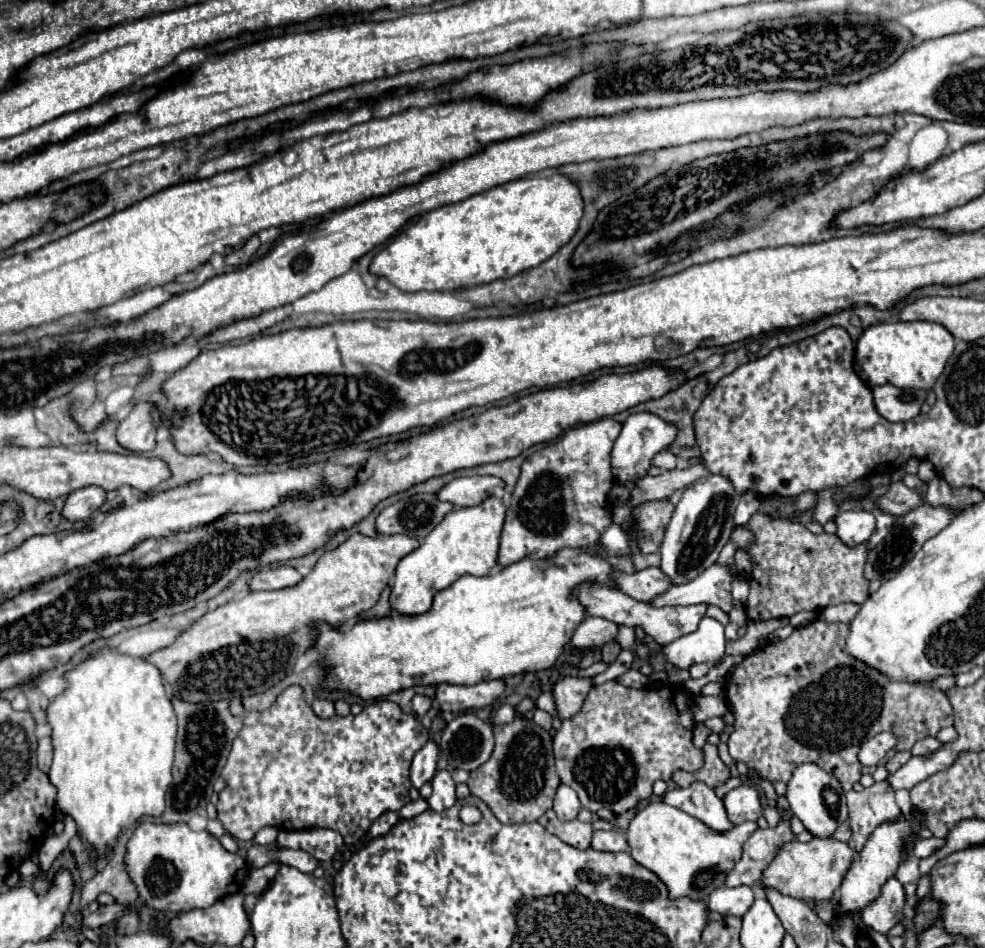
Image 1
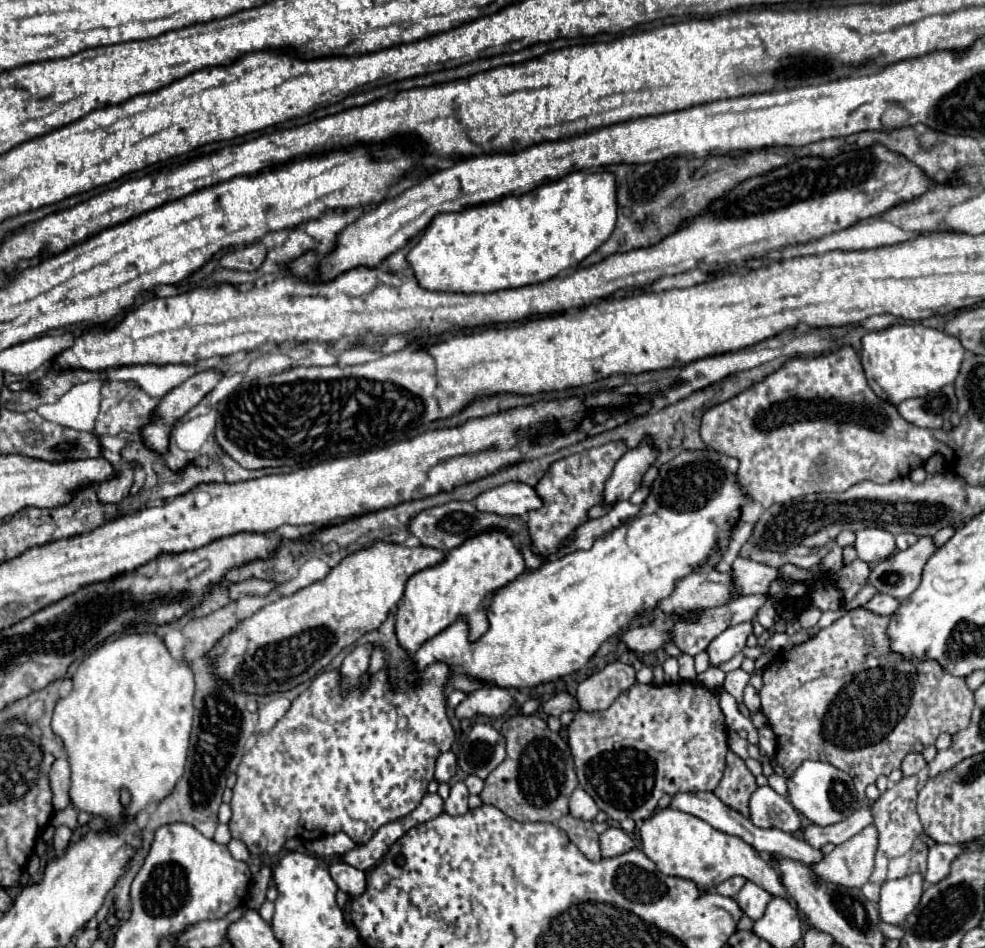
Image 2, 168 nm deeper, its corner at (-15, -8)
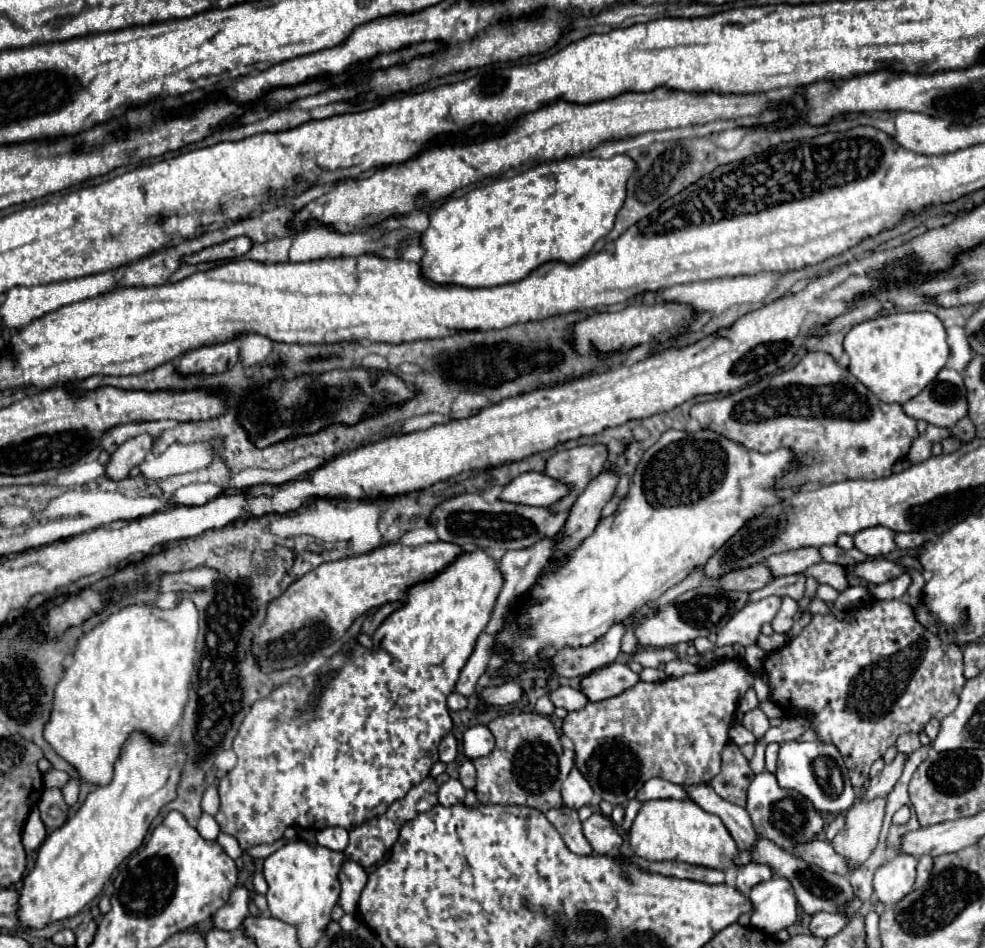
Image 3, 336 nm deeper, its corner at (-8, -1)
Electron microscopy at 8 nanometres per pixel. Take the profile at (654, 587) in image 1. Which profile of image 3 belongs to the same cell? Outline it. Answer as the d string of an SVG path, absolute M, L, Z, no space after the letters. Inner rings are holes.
M752 565L748 569L738 569L732 573L726 573L718 579L718 585L728 591L756 591L764 587L764 583L770 583L774 579L772 571L768 571L766 565Z

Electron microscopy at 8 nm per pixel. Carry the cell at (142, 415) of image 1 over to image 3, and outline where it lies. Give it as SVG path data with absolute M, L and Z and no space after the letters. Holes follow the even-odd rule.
M234 337L224 343L212 343L212 345L204 345L204 347L186 351L178 359L178 371L184 375L194 373L194 371L222 373L236 365L238 353L240 353L240 343L242 343L242 339Z

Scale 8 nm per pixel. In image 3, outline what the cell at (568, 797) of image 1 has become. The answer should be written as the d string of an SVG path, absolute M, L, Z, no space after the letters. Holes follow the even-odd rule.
M576 767L562 783L562 801L570 809L580 809L592 801L592 787Z

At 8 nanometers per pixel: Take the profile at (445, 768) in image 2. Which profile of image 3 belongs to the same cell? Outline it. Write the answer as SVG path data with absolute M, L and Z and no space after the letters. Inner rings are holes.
M448 733L442 741L440 741L440 761L442 763L450 763L456 759L456 753L458 753L458 741L452 733Z

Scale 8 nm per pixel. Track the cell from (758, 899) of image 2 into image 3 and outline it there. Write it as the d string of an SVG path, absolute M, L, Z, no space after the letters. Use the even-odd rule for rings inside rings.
M748 863L748 865L742 865L738 869L738 877L736 877L736 887L738 891L742 891L744 895L750 893L750 889L762 881L768 881L774 877L774 871L768 867L768 865L762 865L762 863Z

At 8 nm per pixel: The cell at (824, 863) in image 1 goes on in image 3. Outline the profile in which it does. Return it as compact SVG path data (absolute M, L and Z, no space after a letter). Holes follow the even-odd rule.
M880 797L880 799L858 799L846 813L846 825L844 829L832 839L832 847L844 855L852 867L858 867L862 865L870 853L876 849L876 843L878 843L878 833L880 833L880 827L882 827L882 821L884 821L884 809L886 809L886 797Z

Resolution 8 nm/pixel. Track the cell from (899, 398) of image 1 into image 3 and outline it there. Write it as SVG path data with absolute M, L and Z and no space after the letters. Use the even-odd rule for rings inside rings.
M944 367L924 391L902 407L914 419L924 419L930 425L950 429L968 415L964 377L958 371Z

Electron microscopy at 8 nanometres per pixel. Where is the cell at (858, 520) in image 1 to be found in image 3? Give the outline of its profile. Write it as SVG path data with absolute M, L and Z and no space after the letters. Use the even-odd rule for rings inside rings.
M870 527L856 533L854 543L856 543L856 549L860 549L870 557L886 557L896 549L894 535L896 533L888 527Z

